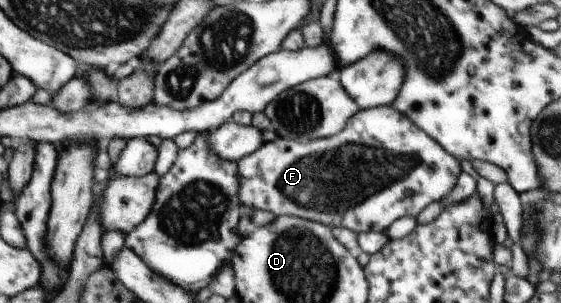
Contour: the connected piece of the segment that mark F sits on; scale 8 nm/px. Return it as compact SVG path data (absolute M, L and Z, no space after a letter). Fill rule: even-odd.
M392 105L360 109L349 118L345 128L333 136L309 142L281 137L267 141L261 149L241 158L237 164L243 209L249 206L275 215L309 218L328 227L344 228L357 234L382 233L403 216L416 217L429 204L445 198L455 188L455 182L462 173L459 159Z

